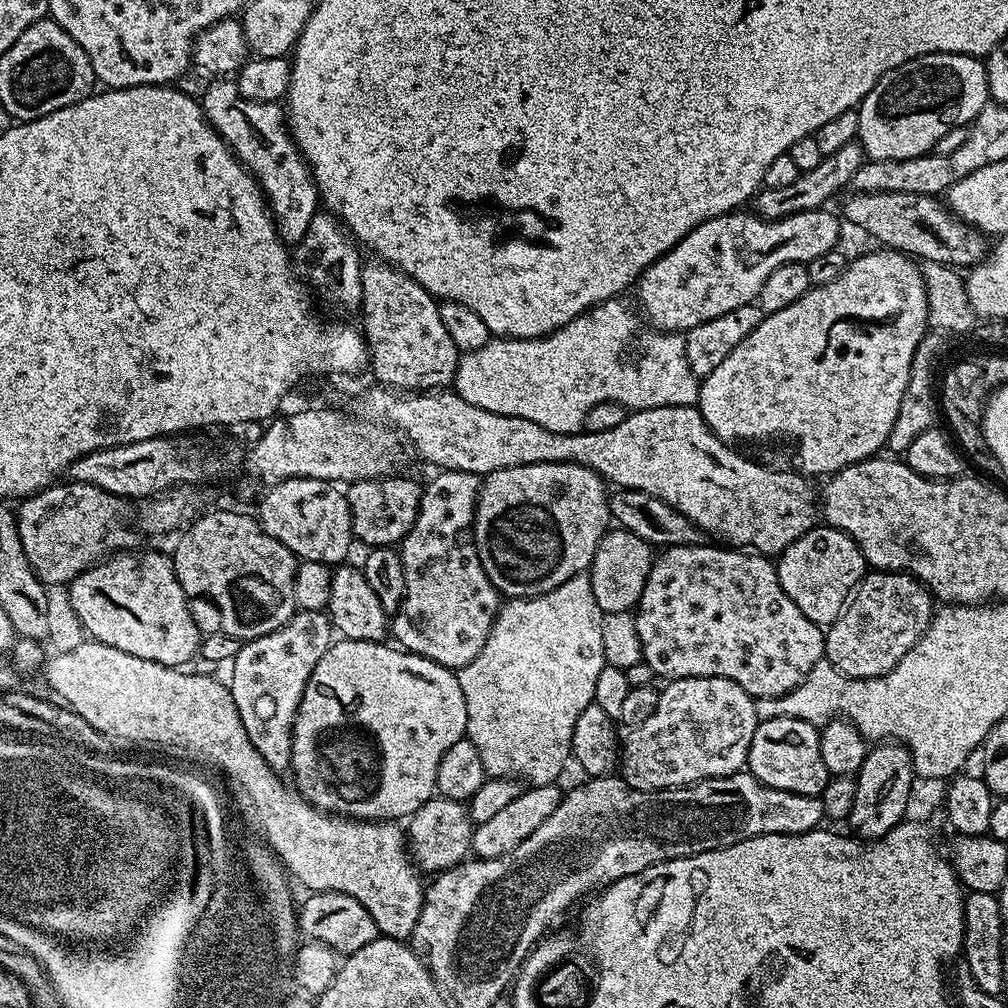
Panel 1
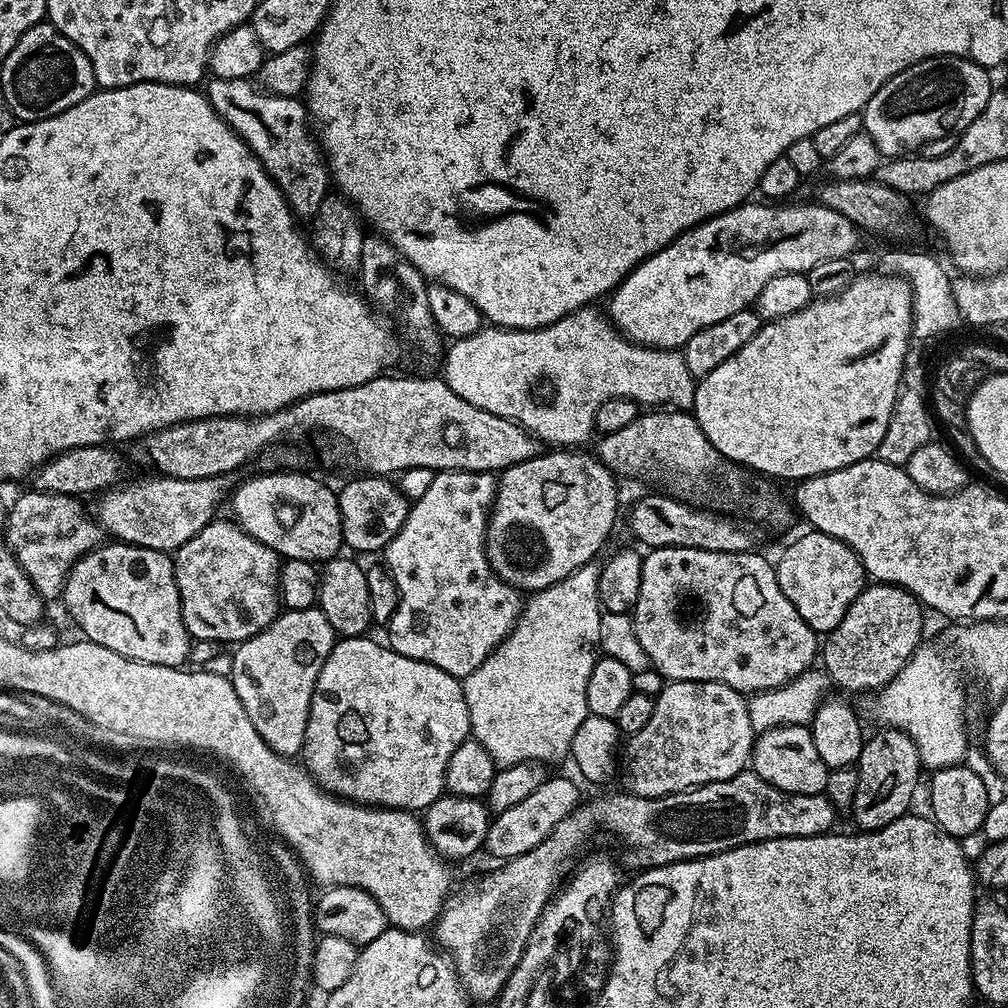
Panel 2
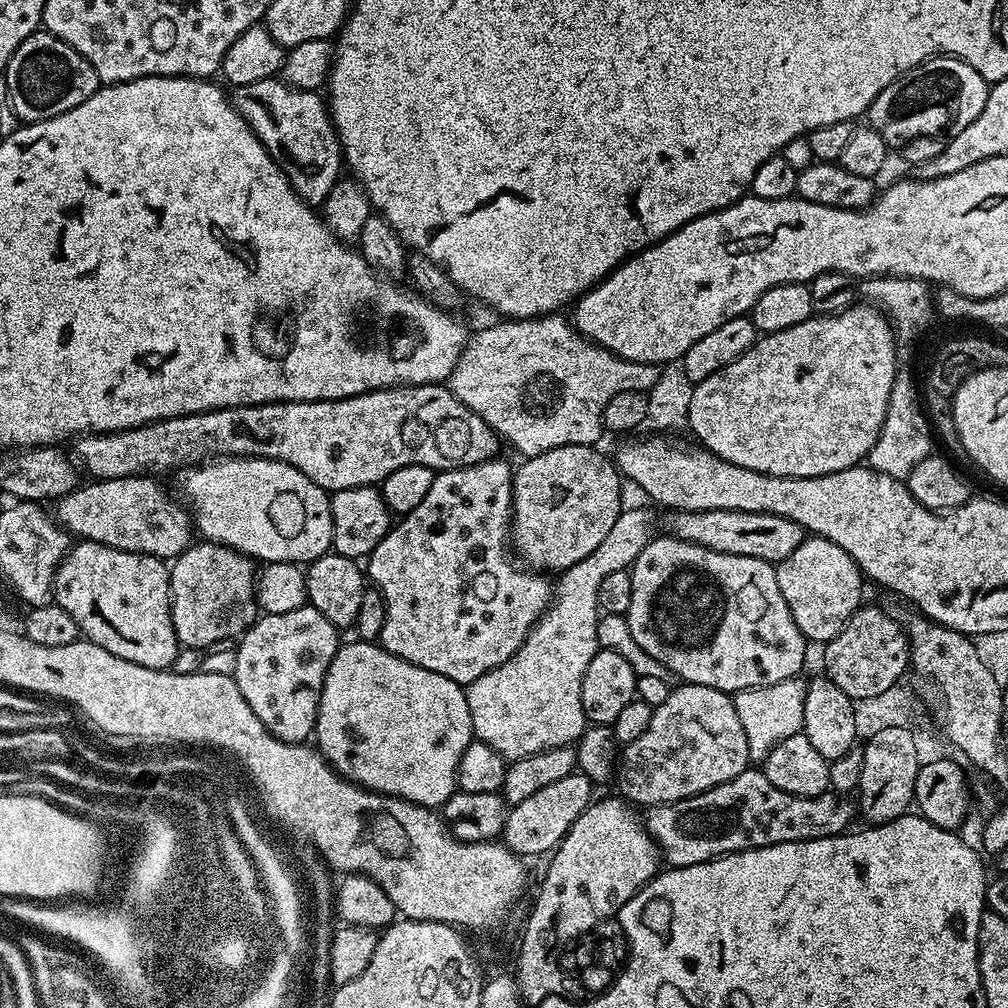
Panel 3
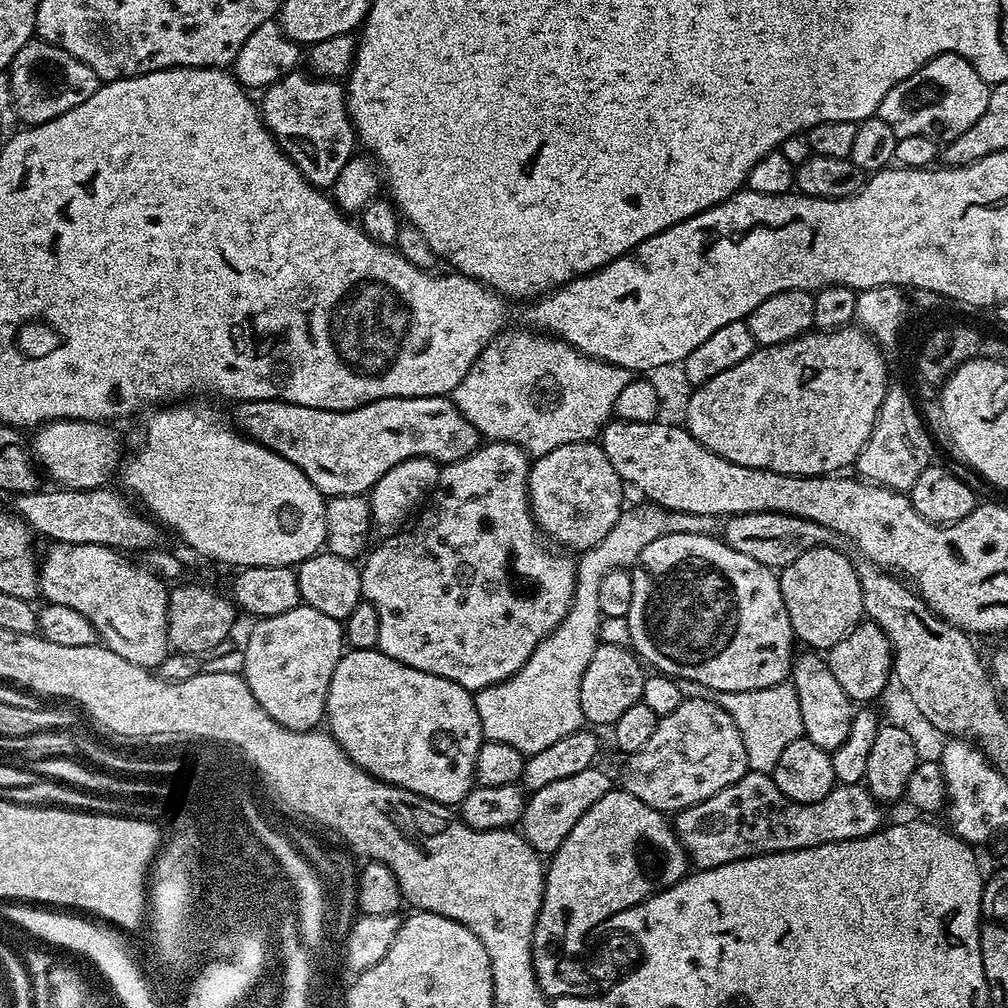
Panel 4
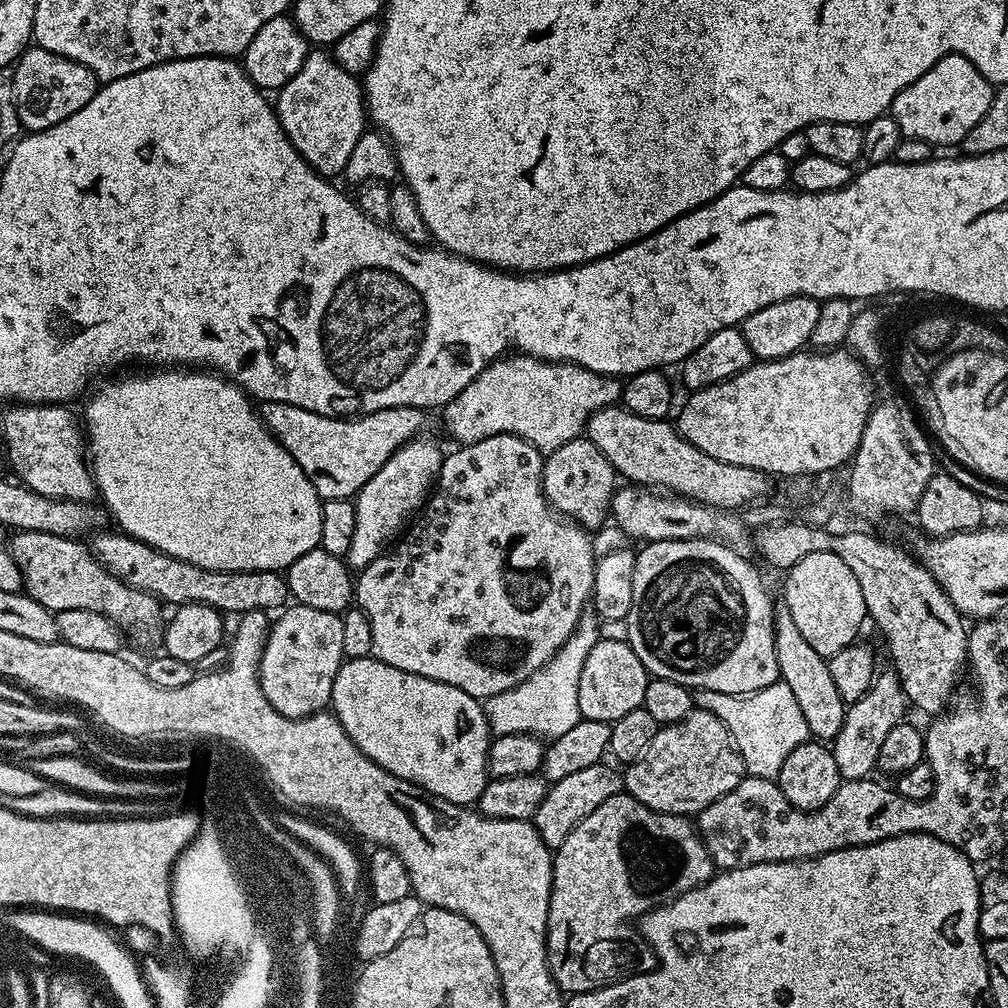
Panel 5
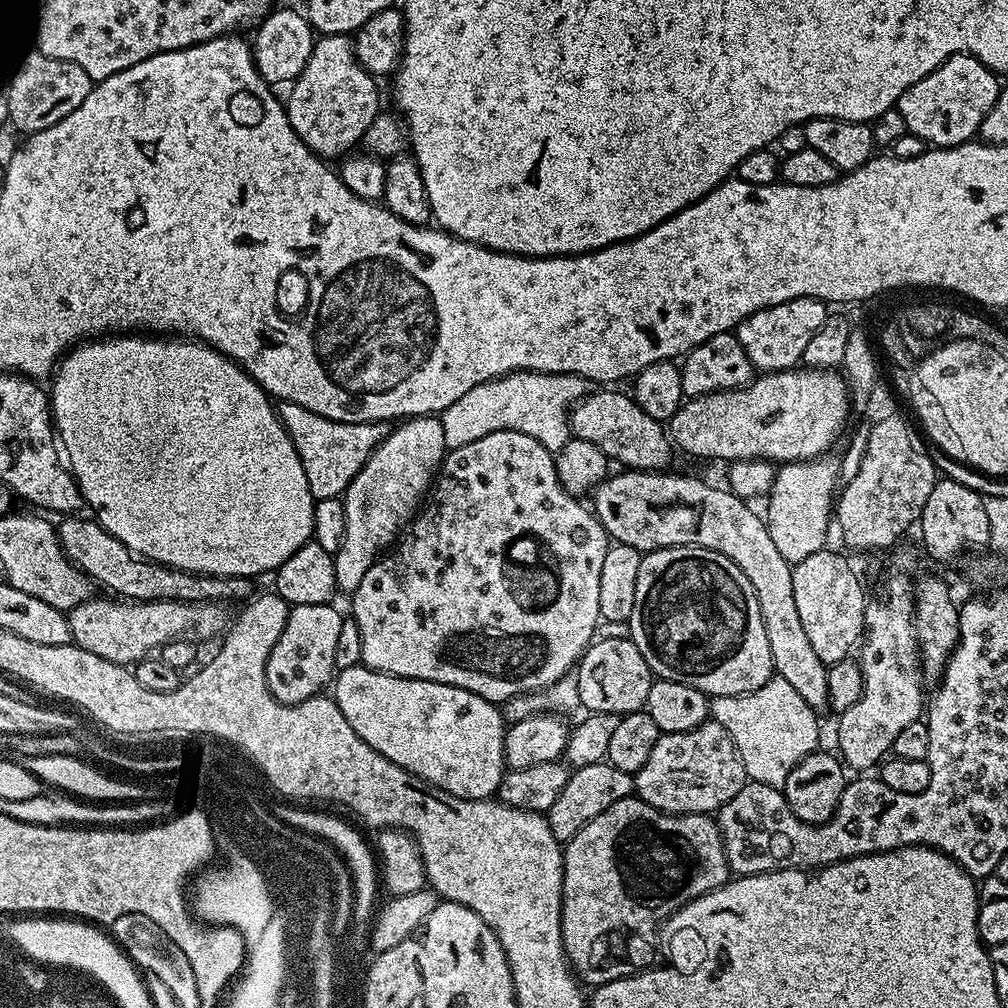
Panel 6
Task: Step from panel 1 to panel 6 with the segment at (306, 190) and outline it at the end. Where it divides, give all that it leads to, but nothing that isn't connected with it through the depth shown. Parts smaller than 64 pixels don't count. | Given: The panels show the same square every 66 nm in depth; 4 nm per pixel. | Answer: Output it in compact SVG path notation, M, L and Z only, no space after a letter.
M351 35L320 36L312 47L310 62L291 85L288 100L286 96L294 134L325 161L332 162L335 156L351 153L355 149L352 147L363 141L366 130L370 130L370 122L382 111L380 88L376 84L377 77L368 73L356 57Z

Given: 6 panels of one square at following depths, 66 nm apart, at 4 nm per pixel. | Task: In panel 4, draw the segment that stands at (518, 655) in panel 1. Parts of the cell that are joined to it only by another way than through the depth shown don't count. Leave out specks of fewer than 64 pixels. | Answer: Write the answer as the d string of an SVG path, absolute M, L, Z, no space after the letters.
M640 502L633 512L628 511L621 511L618 522L610 526L602 542L579 553L576 585L566 618L562 618L560 625L536 647L534 654L530 654L528 661L513 676L475 693L478 722L485 740L514 746L514 750L529 757L538 754L538 750L546 750L546 746L554 746L558 738L566 738L566 734L574 734L585 727L580 687L582 674L586 674L586 666L590 658L594 658L596 645L601 643L598 590L602 587L602 578L614 568L631 569L650 542L678 531L677 513L661 504Z

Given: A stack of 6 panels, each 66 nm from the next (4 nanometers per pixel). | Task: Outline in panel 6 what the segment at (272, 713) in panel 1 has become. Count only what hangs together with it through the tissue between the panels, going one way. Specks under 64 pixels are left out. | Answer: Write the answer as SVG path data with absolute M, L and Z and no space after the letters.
M331 603L314 606L293 604L289 607L286 630L282 630L282 638L278 638L266 662L266 682L270 686L270 694L274 694L278 702L306 702L311 696L321 695L327 689L324 687L333 683L337 671L338 633L345 617L332 607Z

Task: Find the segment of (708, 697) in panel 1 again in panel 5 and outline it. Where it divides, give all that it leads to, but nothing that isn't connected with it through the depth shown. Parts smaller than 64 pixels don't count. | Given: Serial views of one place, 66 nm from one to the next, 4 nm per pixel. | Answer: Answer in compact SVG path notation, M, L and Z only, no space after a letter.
M693 710L673 724L665 724L654 734L646 754L622 772L624 791L642 806L675 816L691 817L710 806L722 794L730 794L745 778L744 759L732 743L730 730L709 712Z

